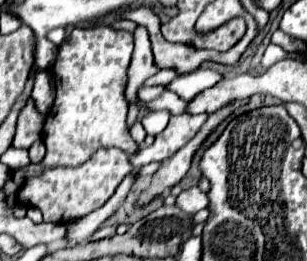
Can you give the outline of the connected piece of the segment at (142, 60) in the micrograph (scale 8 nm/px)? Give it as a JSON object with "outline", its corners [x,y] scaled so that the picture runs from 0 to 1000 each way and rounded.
{"outline":[[[453,100],[440,123],[440,192],[433,192],[433,222],[427,222],[427,253],[420,253],[420,314],[414,314],[414,391],[433,391],[446,368],[453,330],[466,330],[466,314],[498,291],[505,276],[518,276],[505,230],[498,230],[498,192],[492,192],[492,153],[485,130],[466,100]]]}

